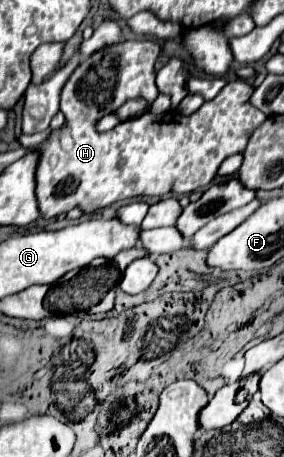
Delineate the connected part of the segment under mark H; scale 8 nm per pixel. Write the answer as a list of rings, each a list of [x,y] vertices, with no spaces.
[[[151,40],[121,41],[117,45],[101,49],[99,53],[93,53],[93,57],[81,61],[81,65],[73,71],[73,75],[69,77],[69,81],[61,91],[61,112],[65,115],[65,125],[53,131],[41,145],[33,149],[39,153],[37,199],[39,199],[39,211],[45,219],[53,219],[75,207],[81,207],[85,213],[95,213],[115,201],[131,197],[189,195],[191,191],[209,185],[219,165],[227,157],[241,153],[241,149],[245,149],[249,141],[251,131],[257,129],[267,119],[259,109],[249,105],[253,87],[237,79],[227,83],[225,89],[213,101],[203,103],[189,117],[179,115],[177,111],[169,115],[165,113],[165,117],[153,117],[151,113],[145,113],[145,117],[133,117],[129,121],[123,121],[113,131],[97,133],[95,129],[97,121],[107,113],[115,113],[131,97],[141,97],[147,103],[151,103],[159,95],[155,85],[155,61],[160,52],[160,46]]]

